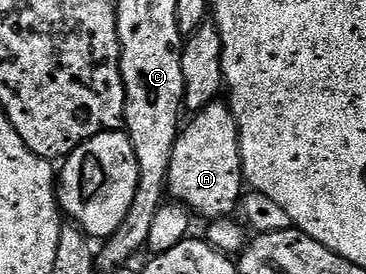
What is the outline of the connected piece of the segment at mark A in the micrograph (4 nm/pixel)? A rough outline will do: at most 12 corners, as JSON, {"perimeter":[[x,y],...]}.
{"perimeter":[[226,102],[186,120],[167,188],[207,221],[245,194],[239,126]]}

